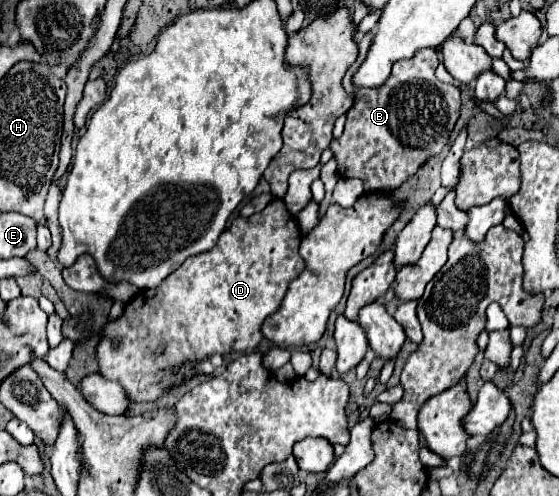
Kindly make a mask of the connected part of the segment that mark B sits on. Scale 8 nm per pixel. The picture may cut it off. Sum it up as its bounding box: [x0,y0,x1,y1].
[330,48,460,192]

